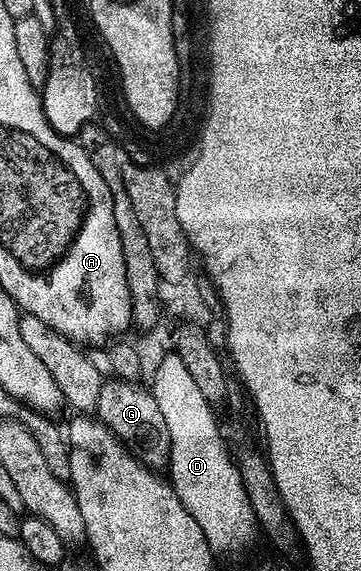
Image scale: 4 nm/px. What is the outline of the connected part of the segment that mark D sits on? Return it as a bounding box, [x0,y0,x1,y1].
[150,351,257,555]

